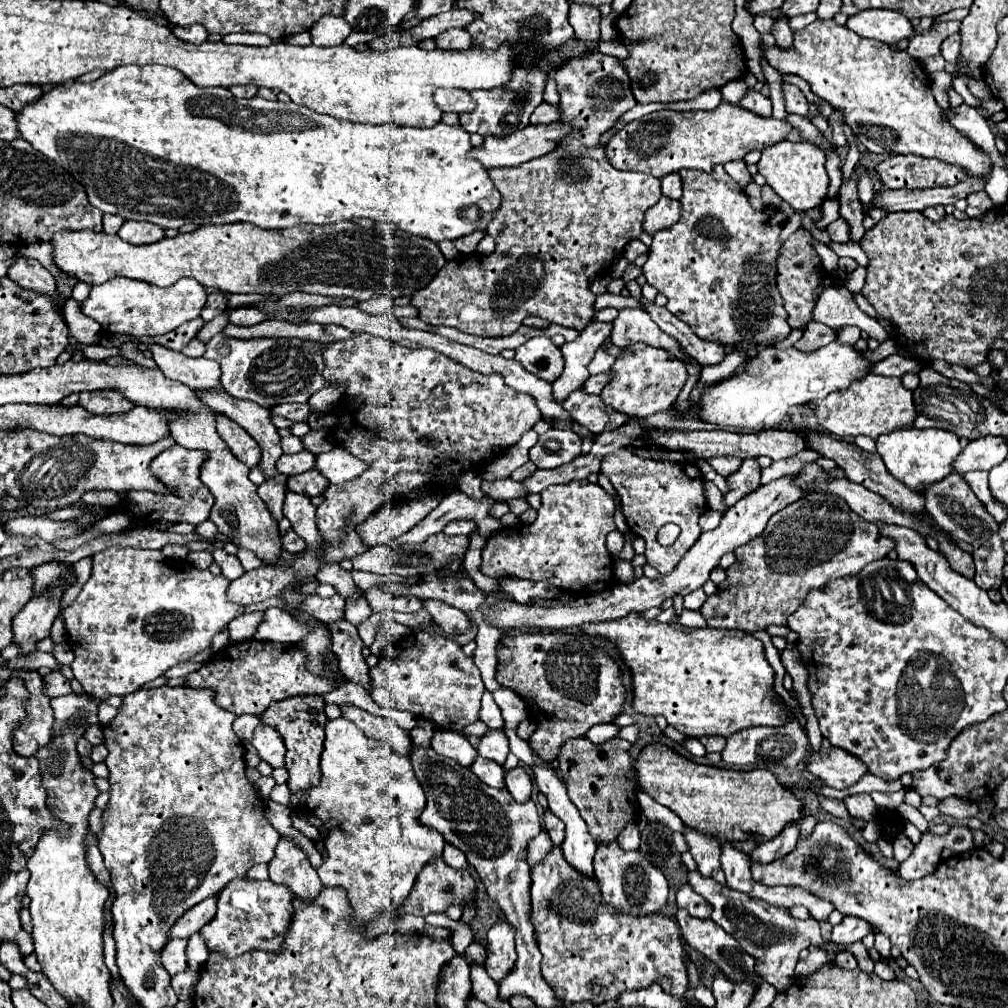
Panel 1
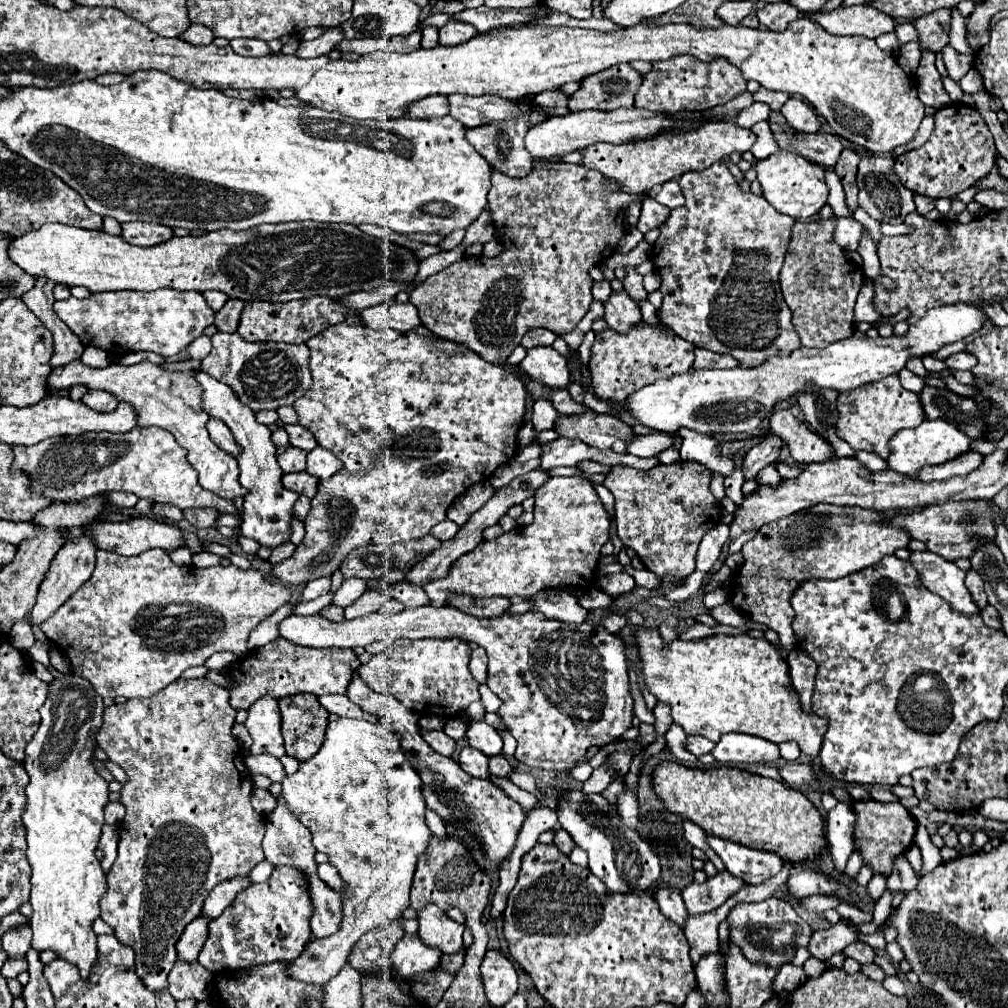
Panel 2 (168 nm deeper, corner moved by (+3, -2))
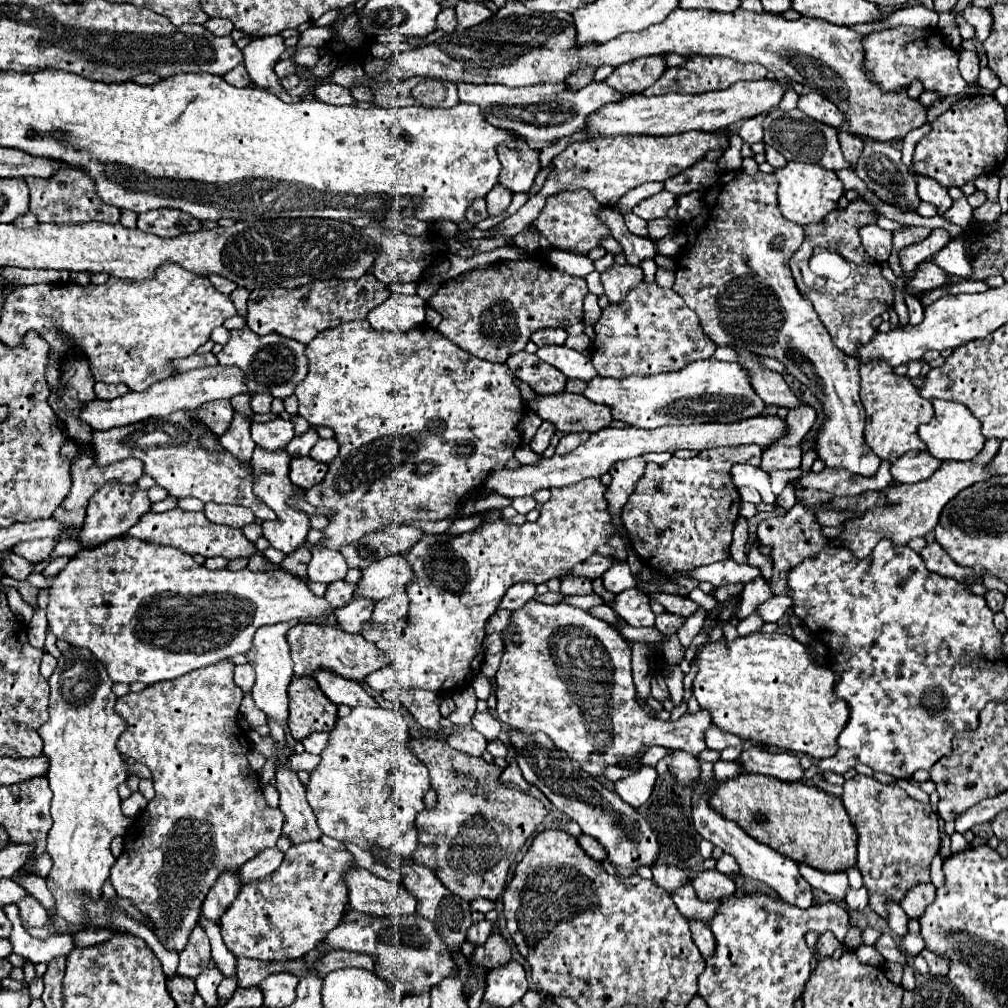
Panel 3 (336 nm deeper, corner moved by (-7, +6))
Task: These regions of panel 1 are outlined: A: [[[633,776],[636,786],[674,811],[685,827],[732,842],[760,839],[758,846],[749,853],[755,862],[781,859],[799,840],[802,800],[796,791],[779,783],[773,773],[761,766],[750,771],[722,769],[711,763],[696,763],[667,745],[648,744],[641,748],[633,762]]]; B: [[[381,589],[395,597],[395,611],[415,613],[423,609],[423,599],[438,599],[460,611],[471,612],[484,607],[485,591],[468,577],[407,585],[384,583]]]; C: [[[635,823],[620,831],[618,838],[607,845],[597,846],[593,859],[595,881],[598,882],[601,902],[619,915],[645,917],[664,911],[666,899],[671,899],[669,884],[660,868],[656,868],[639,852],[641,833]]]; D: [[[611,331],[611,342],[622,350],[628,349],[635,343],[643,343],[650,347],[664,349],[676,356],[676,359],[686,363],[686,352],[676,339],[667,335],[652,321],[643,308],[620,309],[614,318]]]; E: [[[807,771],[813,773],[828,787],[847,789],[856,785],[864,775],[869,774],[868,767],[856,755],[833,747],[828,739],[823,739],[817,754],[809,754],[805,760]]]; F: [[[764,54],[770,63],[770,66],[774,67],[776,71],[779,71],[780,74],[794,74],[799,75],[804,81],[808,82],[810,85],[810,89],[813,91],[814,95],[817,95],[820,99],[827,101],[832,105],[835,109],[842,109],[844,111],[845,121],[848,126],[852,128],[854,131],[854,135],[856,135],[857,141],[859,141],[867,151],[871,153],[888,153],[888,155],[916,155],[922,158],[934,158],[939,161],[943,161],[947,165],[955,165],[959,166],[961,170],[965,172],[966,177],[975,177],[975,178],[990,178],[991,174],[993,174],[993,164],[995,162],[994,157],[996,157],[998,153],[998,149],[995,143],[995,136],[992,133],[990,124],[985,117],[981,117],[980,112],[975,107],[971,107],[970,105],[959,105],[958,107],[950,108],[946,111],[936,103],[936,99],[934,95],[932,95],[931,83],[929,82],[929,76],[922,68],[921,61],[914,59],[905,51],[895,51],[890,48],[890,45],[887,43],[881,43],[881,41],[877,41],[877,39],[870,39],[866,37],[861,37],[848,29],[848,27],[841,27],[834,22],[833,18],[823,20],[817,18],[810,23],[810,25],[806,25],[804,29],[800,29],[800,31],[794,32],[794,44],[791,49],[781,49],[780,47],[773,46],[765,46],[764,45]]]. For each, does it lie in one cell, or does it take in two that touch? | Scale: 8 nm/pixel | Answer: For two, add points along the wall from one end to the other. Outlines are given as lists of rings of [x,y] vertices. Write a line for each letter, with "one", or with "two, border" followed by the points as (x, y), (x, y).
A: two, border (801, 818), (788, 822), (773, 837), (760, 840)
B: two, border (395, 598), (399, 595), (412, 595), (422, 600)
C: two, border (615, 840), (625, 851), (638, 851)
D: one
E: one
F: two, border (946, 111), (947, 118), (957, 128), (993, 157)

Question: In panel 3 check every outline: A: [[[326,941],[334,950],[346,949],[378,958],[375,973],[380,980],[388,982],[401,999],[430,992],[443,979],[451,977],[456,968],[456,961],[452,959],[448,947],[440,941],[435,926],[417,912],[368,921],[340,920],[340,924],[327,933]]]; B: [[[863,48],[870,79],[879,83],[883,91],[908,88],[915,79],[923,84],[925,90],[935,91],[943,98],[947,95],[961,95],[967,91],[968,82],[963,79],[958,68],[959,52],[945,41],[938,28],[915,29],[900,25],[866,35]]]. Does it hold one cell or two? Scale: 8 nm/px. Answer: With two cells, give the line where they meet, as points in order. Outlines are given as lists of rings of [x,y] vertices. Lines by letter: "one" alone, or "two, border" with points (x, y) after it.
A: one
B: one

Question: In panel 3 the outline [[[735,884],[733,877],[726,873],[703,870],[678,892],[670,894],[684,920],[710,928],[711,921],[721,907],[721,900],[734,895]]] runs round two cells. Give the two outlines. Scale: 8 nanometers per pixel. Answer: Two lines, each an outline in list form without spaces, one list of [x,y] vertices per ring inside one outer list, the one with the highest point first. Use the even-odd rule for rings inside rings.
[[[703,870],[690,882],[700,901],[723,900],[736,891],[733,877],[717,870]]]
[[[691,882],[679,888],[678,892],[670,894],[679,909],[680,916],[689,923],[703,924],[704,928],[710,928],[711,921],[714,920],[721,907],[721,900],[700,901]]]

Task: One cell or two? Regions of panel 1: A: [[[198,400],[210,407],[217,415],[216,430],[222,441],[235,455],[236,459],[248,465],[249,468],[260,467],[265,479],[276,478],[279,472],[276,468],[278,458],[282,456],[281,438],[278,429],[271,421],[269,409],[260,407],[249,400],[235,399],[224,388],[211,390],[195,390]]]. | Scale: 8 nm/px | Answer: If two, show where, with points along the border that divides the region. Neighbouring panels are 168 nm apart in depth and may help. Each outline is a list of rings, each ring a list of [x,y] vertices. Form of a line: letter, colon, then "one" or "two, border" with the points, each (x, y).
A: two, border (217, 415), (221, 413), (231, 418), (254, 439), (261, 450), (258, 464)

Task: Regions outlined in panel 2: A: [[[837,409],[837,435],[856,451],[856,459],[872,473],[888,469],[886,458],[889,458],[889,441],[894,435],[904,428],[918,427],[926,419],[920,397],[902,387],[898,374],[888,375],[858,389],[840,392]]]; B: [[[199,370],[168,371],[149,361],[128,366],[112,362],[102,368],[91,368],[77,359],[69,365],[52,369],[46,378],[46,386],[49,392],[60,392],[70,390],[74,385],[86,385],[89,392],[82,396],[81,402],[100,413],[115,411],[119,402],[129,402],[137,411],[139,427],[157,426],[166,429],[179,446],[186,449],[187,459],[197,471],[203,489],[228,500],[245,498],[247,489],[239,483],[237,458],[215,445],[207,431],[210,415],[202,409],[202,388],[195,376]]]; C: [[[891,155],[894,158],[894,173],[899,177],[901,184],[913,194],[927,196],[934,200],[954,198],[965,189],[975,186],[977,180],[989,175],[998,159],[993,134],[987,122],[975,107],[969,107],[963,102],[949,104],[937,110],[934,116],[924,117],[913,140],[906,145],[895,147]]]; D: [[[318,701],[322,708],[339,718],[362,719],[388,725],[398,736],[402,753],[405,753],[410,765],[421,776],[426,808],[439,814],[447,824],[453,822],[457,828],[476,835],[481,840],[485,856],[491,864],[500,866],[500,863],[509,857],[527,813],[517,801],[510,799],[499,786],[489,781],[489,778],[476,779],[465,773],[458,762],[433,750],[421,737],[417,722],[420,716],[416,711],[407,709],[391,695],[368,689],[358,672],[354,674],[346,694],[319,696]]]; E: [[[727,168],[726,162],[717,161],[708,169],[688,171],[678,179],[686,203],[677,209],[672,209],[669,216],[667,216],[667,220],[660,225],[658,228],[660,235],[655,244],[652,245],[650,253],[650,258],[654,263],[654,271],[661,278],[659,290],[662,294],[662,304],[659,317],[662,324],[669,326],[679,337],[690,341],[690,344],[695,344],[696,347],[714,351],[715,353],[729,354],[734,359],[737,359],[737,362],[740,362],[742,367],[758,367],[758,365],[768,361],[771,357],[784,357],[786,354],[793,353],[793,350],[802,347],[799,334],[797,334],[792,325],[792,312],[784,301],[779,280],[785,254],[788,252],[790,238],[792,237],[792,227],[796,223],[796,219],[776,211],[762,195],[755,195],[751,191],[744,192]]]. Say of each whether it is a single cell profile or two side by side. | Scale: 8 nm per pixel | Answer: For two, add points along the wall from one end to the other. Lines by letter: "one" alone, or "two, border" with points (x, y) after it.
A: two, border (856, 452), (862, 449), (867, 450), (885, 459)
B: two, border (89, 391), (91, 389), (108, 391), (120, 401)
C: two, border (934, 116), (933, 127), (928, 138), (920, 146), (906, 150), (894, 158)
D: two, border (346, 693), (356, 704), (374, 714), (378, 721)
E: one

